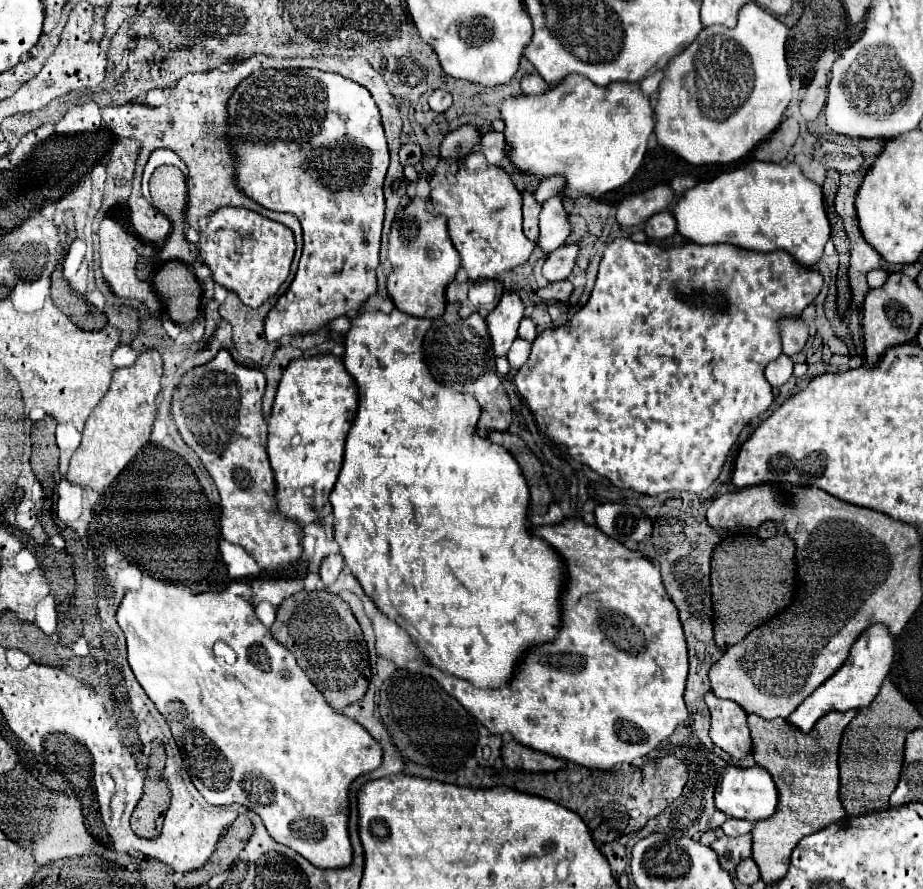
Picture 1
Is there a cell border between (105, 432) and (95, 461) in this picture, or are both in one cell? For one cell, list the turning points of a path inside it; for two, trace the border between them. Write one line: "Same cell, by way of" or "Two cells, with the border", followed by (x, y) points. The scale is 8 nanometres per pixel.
Same cell, by way of (103, 448)

